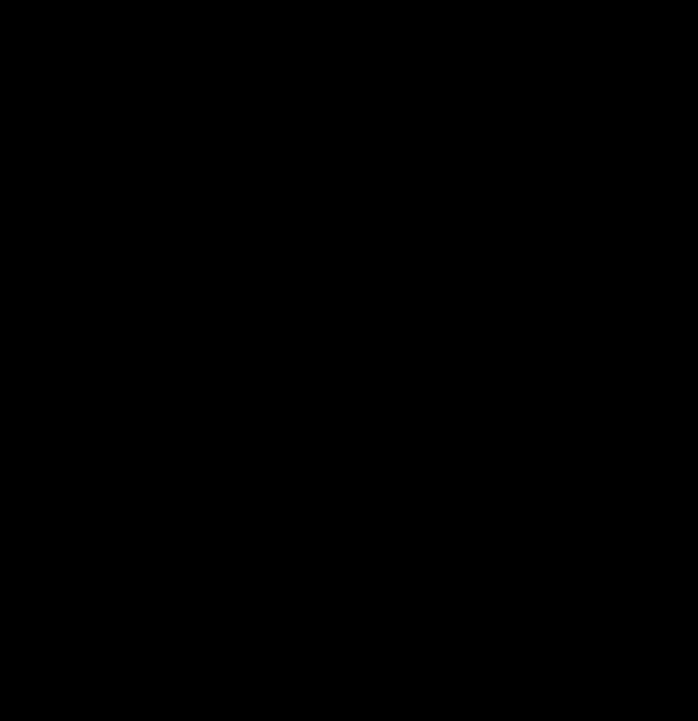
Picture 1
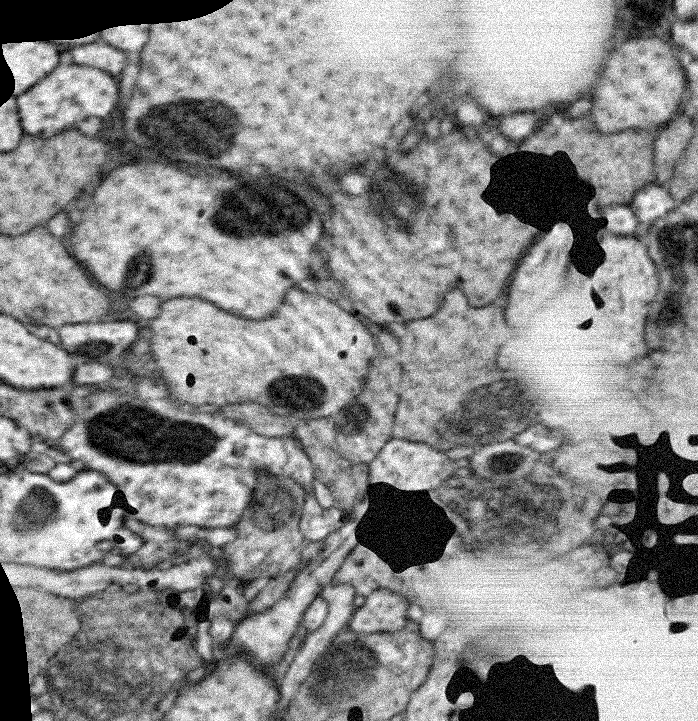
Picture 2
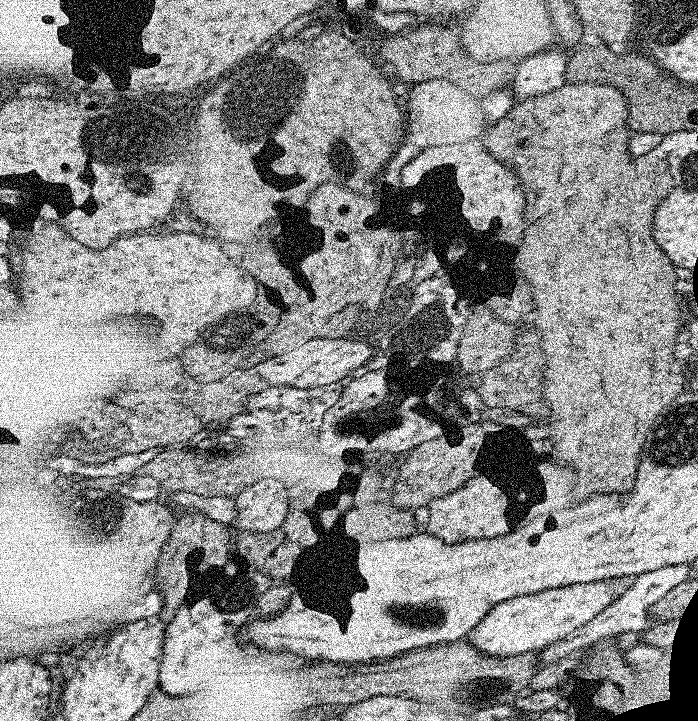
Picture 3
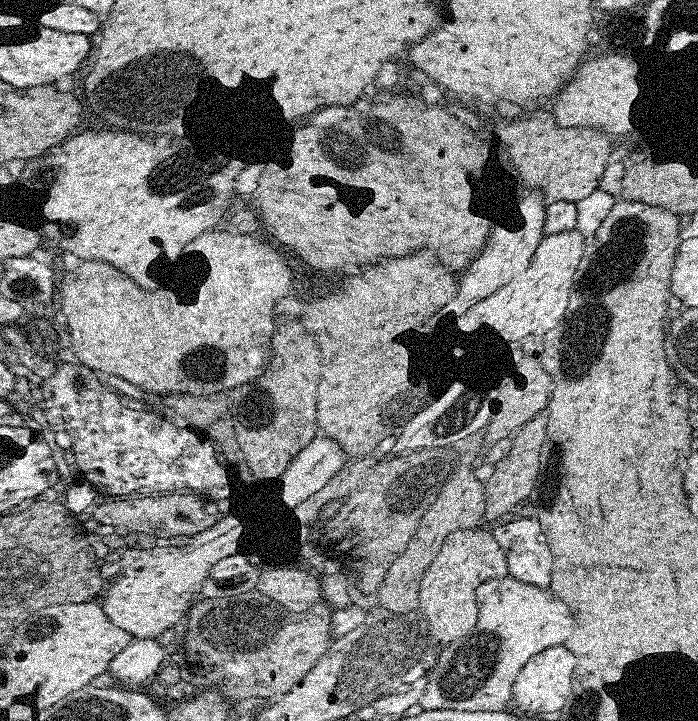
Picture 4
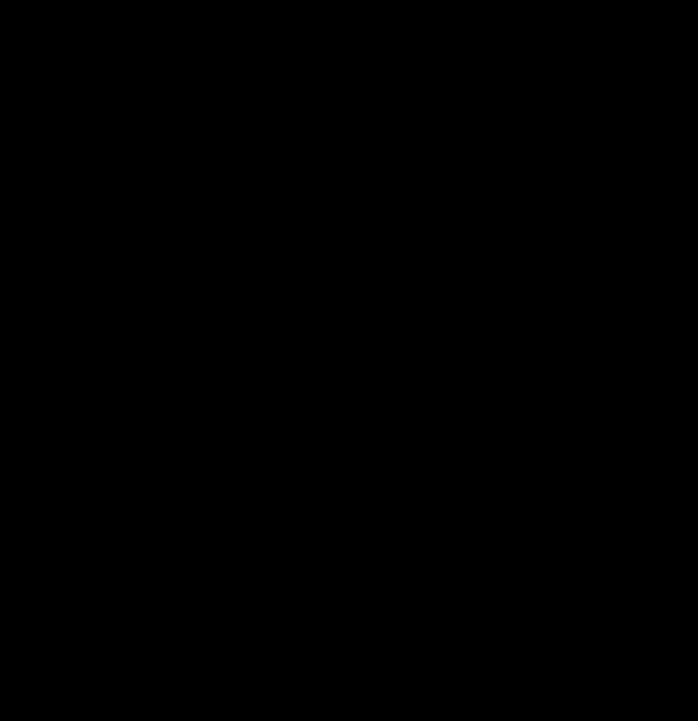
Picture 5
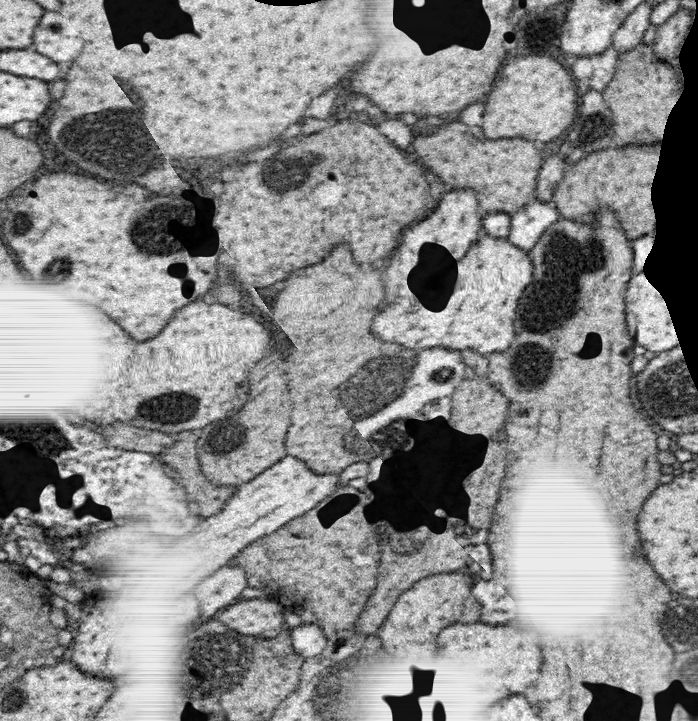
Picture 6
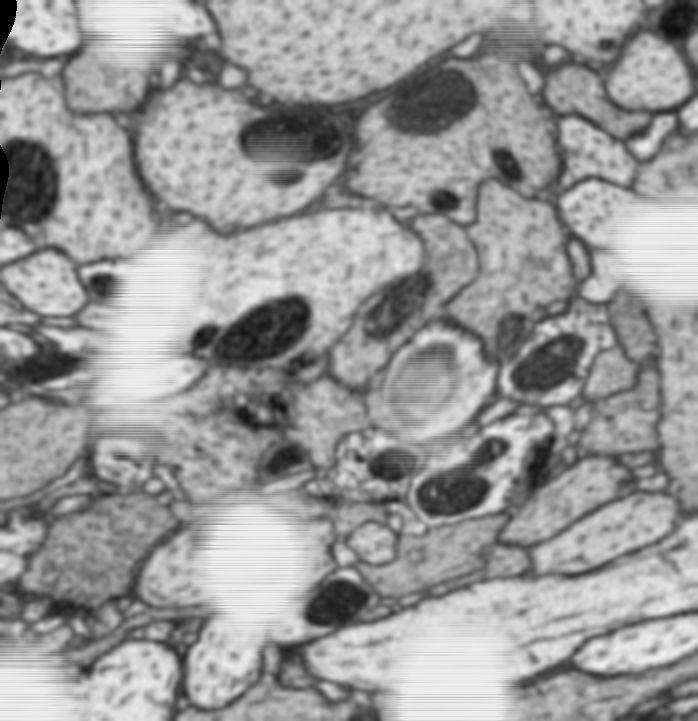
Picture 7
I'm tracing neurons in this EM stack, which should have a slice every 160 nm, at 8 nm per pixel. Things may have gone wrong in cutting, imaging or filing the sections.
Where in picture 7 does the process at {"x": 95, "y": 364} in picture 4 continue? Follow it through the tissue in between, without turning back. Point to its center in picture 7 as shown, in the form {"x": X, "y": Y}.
{"x": 270, "y": 288}

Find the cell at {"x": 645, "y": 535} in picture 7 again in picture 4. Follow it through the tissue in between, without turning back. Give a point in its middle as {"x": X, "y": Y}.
{"x": 514, "y": 622}

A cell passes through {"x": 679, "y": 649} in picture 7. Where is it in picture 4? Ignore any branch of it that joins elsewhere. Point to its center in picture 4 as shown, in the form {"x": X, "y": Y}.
{"x": 543, "y": 686}

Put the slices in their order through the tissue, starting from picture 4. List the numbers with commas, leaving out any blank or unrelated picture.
4, 6, 2, 3, 7

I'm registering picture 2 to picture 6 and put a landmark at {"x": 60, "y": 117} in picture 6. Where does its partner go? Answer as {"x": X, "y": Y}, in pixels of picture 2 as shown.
{"x": 125, "y": 113}

